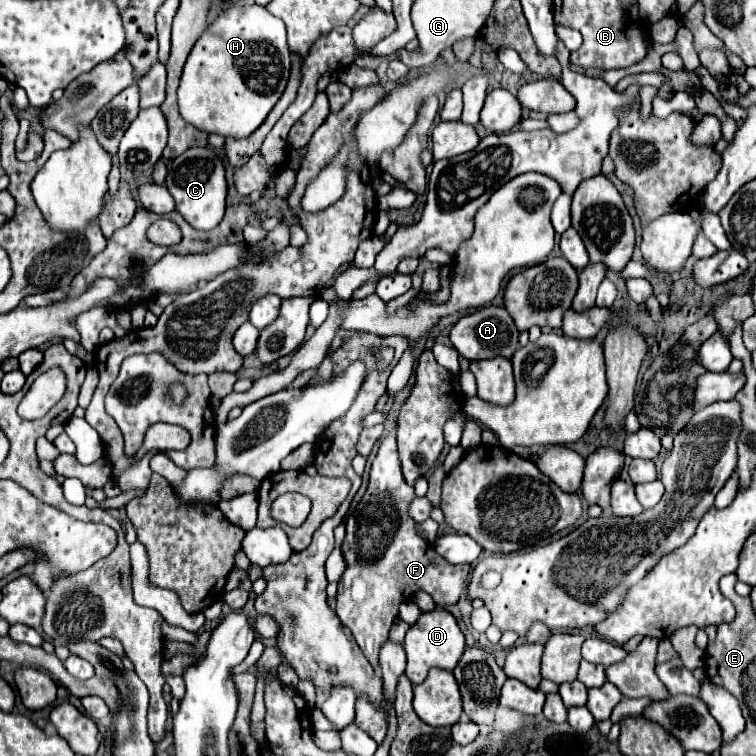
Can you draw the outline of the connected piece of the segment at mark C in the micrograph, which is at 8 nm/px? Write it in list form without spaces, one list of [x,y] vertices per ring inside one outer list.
[[[195,147],[187,149],[183,155],[179,155],[167,173],[165,187],[175,199],[175,209],[183,215],[183,219],[201,231],[213,229],[225,215],[225,195],[227,195],[227,181],[225,181],[225,169],[223,161],[215,155],[213,149],[207,147]]]

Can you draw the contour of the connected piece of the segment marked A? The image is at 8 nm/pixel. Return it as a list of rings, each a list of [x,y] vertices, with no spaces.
[[[495,305],[481,307],[475,313],[469,313],[469,315],[461,317],[449,333],[449,339],[451,339],[453,347],[459,351],[459,355],[463,355],[469,361],[493,359],[497,355],[501,355],[505,359],[511,359],[515,349],[517,349],[517,337],[519,337],[519,331],[517,331],[511,315],[507,313],[507,309],[505,307],[495,307]]]

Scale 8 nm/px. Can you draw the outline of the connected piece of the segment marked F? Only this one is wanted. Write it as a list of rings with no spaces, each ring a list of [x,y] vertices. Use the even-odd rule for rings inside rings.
[[[397,425],[387,435],[371,465],[369,487],[353,515],[347,519],[347,535],[341,551],[347,561],[347,571],[339,581],[337,617],[351,629],[359,649],[379,675],[379,647],[389,637],[389,629],[399,615],[399,605],[409,601],[417,591],[425,591],[439,607],[455,605],[469,583],[471,565],[447,563],[435,547],[415,531],[415,521],[409,517],[409,503],[415,499],[413,487],[405,483],[397,453]]]

